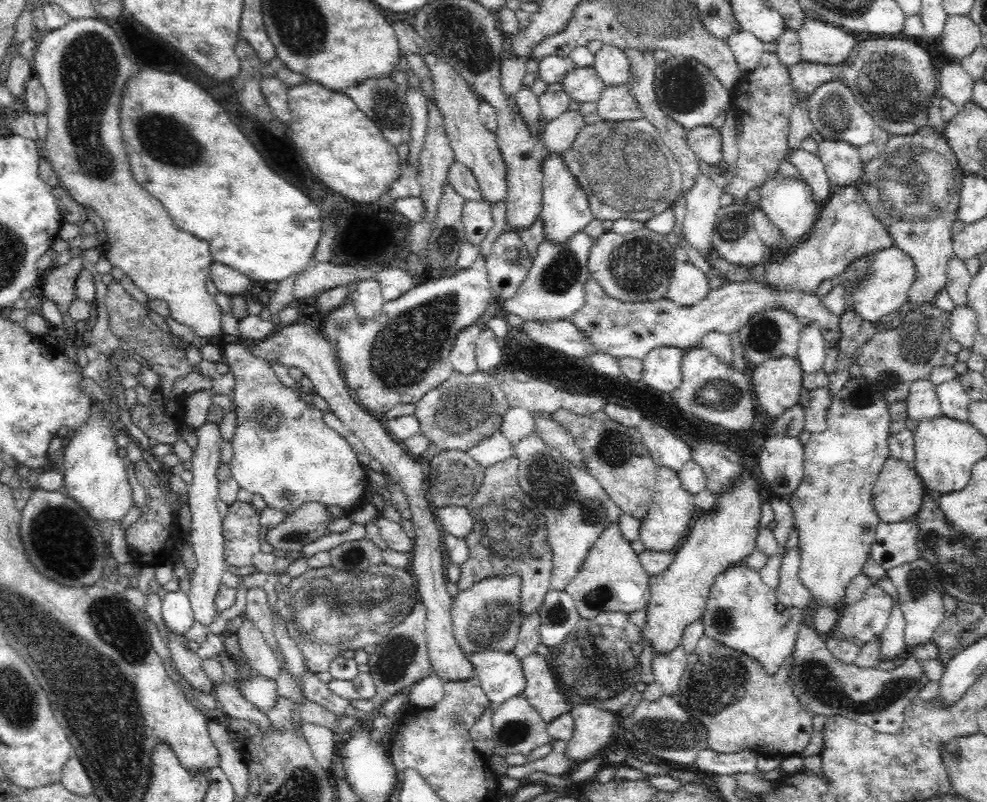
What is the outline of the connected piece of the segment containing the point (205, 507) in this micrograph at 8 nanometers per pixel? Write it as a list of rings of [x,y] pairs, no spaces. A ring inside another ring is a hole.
[[[206,422],[200,428],[195,429],[197,435],[197,446],[191,456],[192,476],[194,480],[190,486],[189,496],[187,498],[191,512],[191,529],[189,531],[189,540],[194,551],[197,564],[193,570],[193,576],[190,579],[190,590],[187,592],[191,602],[195,621],[204,625],[209,632],[209,626],[214,623],[218,610],[216,608],[214,597],[222,584],[222,574],[228,567],[224,558],[224,533],[223,519],[218,515],[216,500],[219,499],[219,487],[217,480],[218,464],[220,462],[220,436],[218,424]]]

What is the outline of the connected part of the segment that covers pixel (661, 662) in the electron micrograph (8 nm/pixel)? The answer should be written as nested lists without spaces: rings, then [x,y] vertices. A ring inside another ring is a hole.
[[[680,644],[666,656],[656,656],[652,659],[651,667],[654,682],[663,690],[663,694],[673,695],[679,688],[680,678],[686,666],[686,651]]]

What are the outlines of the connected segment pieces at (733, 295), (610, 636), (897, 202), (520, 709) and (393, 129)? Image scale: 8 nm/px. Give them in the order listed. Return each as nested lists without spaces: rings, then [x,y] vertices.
[[[590,276],[584,284],[584,306],[571,320],[591,340],[597,350],[595,354],[608,354],[616,361],[620,358],[642,360],[656,348],[698,348],[700,340],[708,332],[728,335],[738,333],[740,327],[744,326],[752,315],[772,308],[780,308],[794,314],[801,326],[809,326],[815,322],[830,349],[833,348],[832,345],[839,343],[840,317],[824,307],[819,295],[800,289],[776,289],[776,286],[764,285],[764,282],[760,281],[725,282],[717,289],[710,289],[700,302],[690,306],[678,306],[668,298],[660,298],[654,302],[616,300],[608,296],[605,289]]]
[[[601,613],[592,621],[580,619],[578,624],[565,636],[564,641],[549,649],[548,663],[557,680],[558,688],[570,706],[576,704],[590,704],[600,710],[616,716],[624,710],[632,700],[634,690],[641,685],[641,665],[638,656],[644,646],[641,645],[643,636],[636,625],[629,621],[629,616],[623,613]]]
[[[926,124],[916,130],[915,134],[890,137],[885,152],[865,164],[861,178],[853,183],[866,199],[875,217],[893,238],[893,244],[912,259],[915,279],[909,288],[906,302],[913,304],[916,309],[925,305],[935,308],[934,298],[946,286],[948,262],[955,256],[951,228],[952,223],[957,220],[957,206],[963,178],[964,174],[961,172],[956,155],[948,147],[948,141],[944,139],[943,130],[942,132],[934,130]]]
[[[524,695],[509,698],[504,704],[495,708],[492,714],[492,728],[496,747],[503,748],[508,754],[530,754],[538,746],[548,744],[549,737],[547,724],[542,720],[540,713],[530,706]]]
[[[390,77],[368,78],[360,82],[359,86],[352,86],[352,89],[344,90],[342,93],[348,94],[358,104],[358,108],[364,110],[388,142],[394,146],[400,146],[402,142],[411,141],[412,115],[406,102],[406,93]]]

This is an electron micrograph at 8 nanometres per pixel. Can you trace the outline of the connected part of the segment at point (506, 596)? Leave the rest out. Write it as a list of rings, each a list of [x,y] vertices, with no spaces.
[[[490,577],[472,584],[472,586],[453,598],[451,618],[453,633],[461,652],[469,656],[487,651],[508,652],[518,642],[519,628],[523,622],[519,592],[521,581],[519,577]]]

